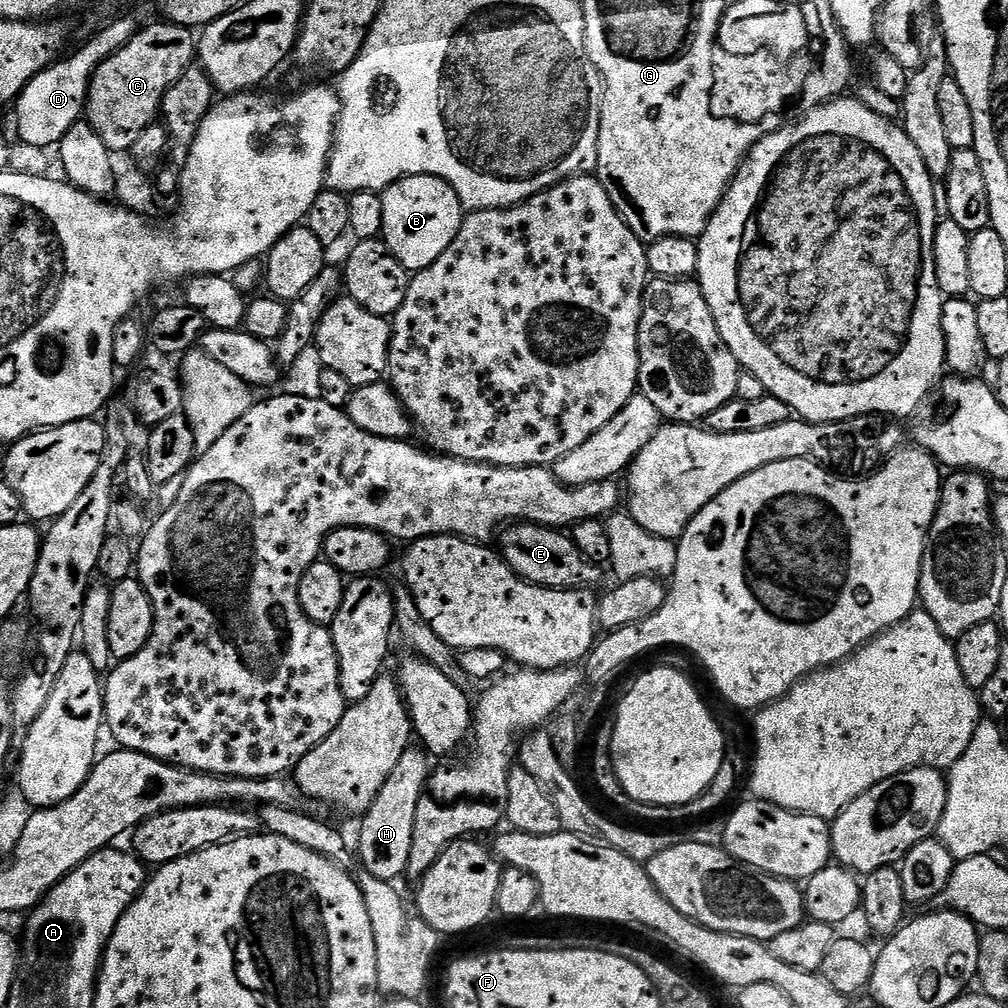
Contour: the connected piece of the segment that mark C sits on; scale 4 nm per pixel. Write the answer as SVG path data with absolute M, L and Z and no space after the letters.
M171 22L159 23L149 28L141 27L133 40L106 58L92 75L86 123L95 130L98 138L102 138L102 142L106 142L113 154L127 153L134 142L138 142L142 130L157 123L166 90L170 90L170 86L174 86L174 82L178 82L197 59L198 40L193 29Z

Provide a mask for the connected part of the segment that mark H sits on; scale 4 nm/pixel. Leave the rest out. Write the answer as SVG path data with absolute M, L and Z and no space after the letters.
M409 747L387 776L382 790L361 819L356 852L359 860L362 860L365 872L374 874L379 880L394 882L407 873L418 802L432 773L432 765L430 766L428 760L430 761L429 755L423 749Z

